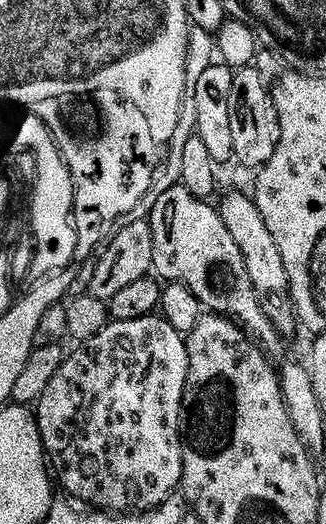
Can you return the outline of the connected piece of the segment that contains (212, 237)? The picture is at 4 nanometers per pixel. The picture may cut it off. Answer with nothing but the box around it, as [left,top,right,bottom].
[149,186,280,348]

